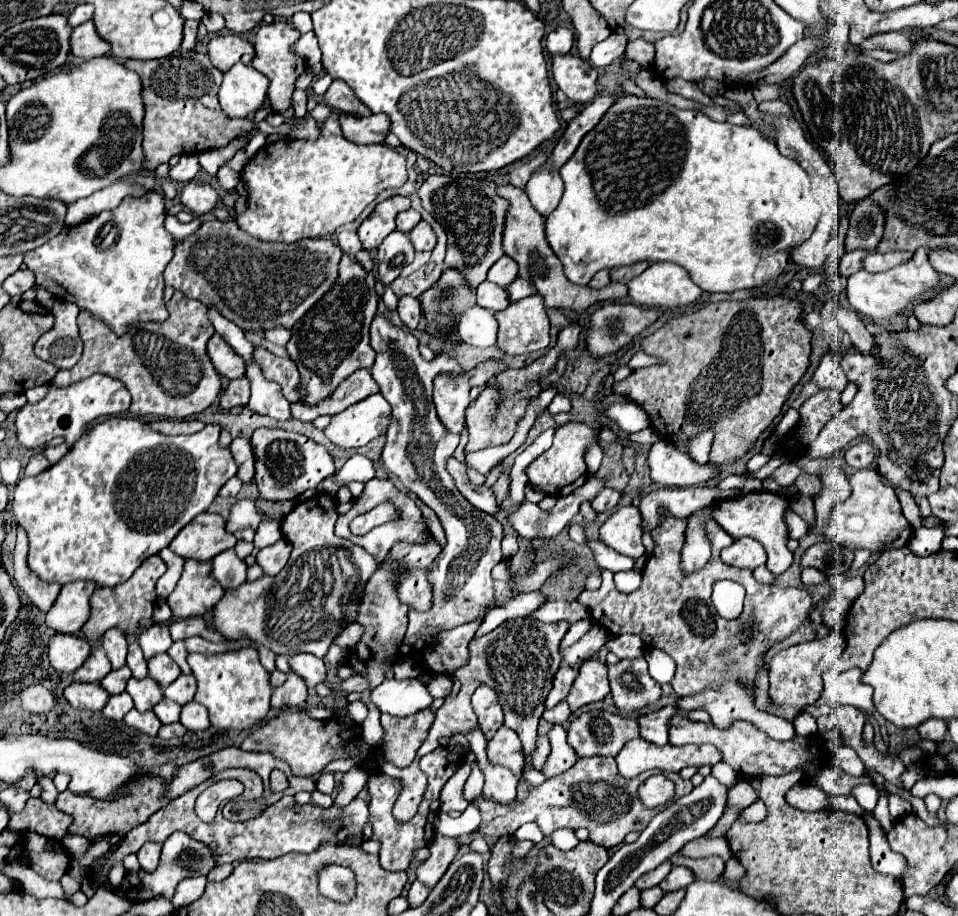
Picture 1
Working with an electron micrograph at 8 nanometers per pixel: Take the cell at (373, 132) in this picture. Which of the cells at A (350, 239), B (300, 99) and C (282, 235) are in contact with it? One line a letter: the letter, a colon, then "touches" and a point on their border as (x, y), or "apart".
A: apart
B: apart
C: touches (351, 140)

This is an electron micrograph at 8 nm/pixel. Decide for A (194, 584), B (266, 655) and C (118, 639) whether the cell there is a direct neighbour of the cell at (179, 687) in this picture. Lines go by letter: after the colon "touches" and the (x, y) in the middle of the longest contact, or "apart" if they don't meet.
A: apart
B: apart
C: apart

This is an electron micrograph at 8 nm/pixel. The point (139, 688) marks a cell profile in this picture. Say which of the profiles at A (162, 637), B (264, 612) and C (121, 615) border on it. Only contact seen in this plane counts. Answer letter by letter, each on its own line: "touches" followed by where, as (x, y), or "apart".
A: apart
B: apart
C: apart

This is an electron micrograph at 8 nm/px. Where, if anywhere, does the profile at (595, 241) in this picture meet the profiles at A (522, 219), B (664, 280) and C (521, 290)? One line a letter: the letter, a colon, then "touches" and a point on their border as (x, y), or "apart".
A: touches (559, 258)
B: touches (685, 270)
C: apart

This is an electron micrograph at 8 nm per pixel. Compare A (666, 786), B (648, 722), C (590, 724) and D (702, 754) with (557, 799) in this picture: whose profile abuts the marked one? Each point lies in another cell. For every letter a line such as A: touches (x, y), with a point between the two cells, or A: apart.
A: touches (639, 797)
B: apart
C: touches (596, 756)
D: touches (623, 775)

